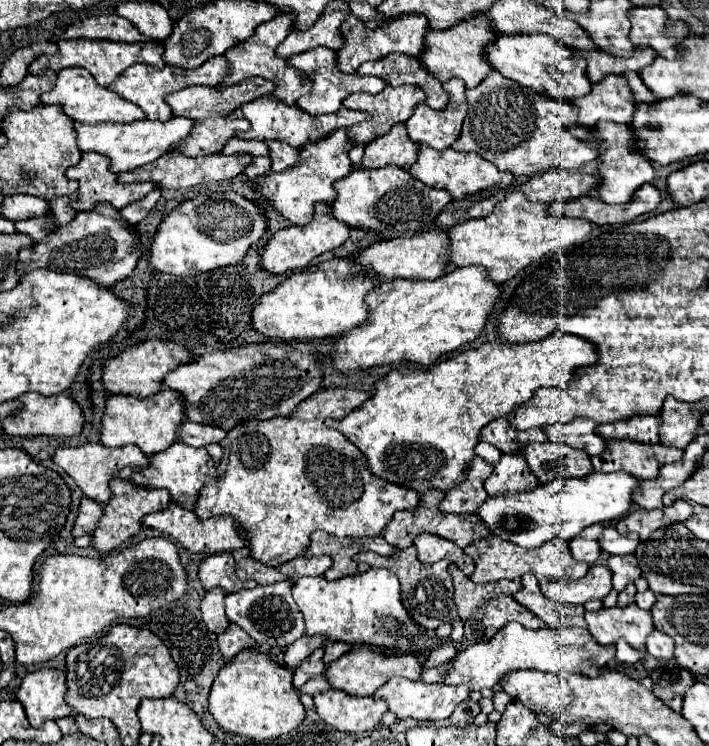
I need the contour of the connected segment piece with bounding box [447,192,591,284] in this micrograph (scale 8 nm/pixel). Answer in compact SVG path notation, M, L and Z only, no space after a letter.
M511 192L505 200L501 200L495 210L477 220L465 220L449 228L449 266L483 266L487 270L489 280L495 284L503 284L513 278L519 270L527 268L533 260L543 258L549 252L565 250L587 238L591 232L591 222L573 220L573 218L557 218L547 212L547 204L537 204L525 200L521 192Z

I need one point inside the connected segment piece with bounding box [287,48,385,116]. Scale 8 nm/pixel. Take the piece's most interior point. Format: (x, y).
(330, 87)

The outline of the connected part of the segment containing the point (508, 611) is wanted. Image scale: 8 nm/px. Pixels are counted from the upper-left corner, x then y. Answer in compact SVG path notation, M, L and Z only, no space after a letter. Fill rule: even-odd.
M497 596L485 604L485 608L477 608L469 620L465 620L465 640L467 642L487 642L495 632L499 632L509 622L521 622L525 628L539 630L545 626L543 620L537 620L533 612L525 606L517 604L511 596Z

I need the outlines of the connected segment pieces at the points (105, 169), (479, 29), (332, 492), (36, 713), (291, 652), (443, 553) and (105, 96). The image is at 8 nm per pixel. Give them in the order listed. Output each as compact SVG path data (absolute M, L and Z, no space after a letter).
M87 152L81 156L79 164L67 168L65 176L69 180L75 180L79 184L79 194L77 194L77 202L73 204L73 208L77 210L91 210L97 202L109 202L113 208L121 210L125 208L127 204L135 202L135 200L141 200L145 194L149 194L155 184L151 182L141 182L141 184L117 184L117 174L113 176L113 172L109 170L109 160L105 156L99 156L99 154L93 154L93 152Z
M483 14L469 16L461 24L455 24L447 30L431 30L425 34L425 50L421 54L421 64L441 82L451 78L461 78L467 88L475 88L489 72L489 64L485 62L485 46L495 40L495 32L489 26L489 20Z
M323 388L303 400L289 416L277 416L263 422L253 420L249 424L231 428L225 440L221 440L221 448L225 452L225 470L199 492L195 504L195 514L199 520L213 516L235 518L239 522L239 534L251 550L251 558L267 566L281 566L283 562L303 554L309 546L309 534L315 530L325 530L333 536L381 536L393 512L417 508L419 494L371 476L363 454L341 432L325 424L327 418L345 418L367 398L369 394L361 390Z
M43 668L23 678L17 700L23 704L29 722L33 726L41 726L45 720L71 714L71 708L65 704L65 694L65 672L57 668Z
M303 636L301 640L293 642L285 650L285 666L297 668L313 650L321 648L327 642L327 636Z
M419 534L413 540L413 544L417 546L417 558L425 564L433 564L441 558L447 558L455 562L465 576L471 576L475 570L473 560L461 548L457 548L453 542L445 538L437 538L435 534Z
M65 68L57 72L57 82L55 86L41 96L41 104L57 104L63 108L63 112L81 124L101 124L101 122L135 122L135 120L145 120L145 114L141 108L137 108L133 102L127 102L125 98L117 96L109 88L101 88L93 76L85 68Z

